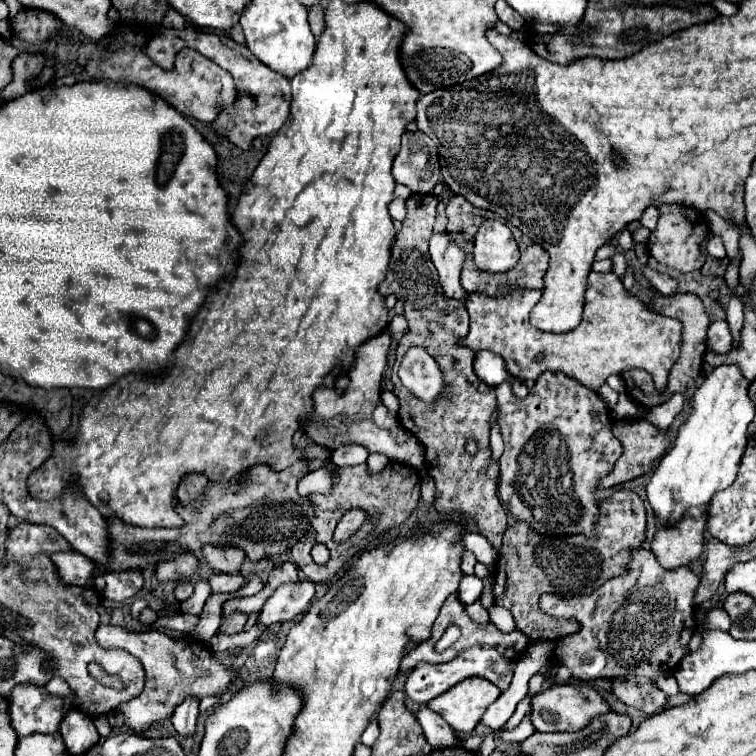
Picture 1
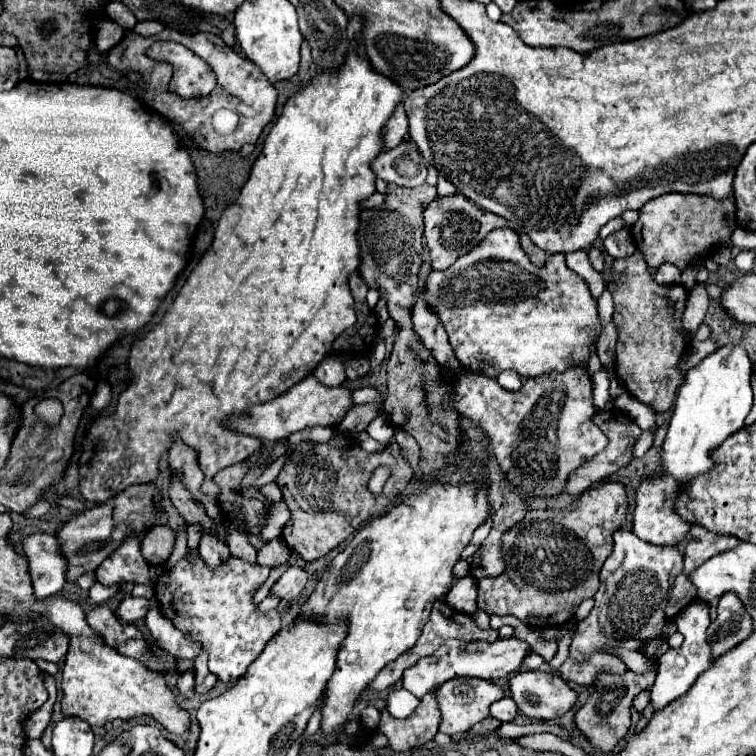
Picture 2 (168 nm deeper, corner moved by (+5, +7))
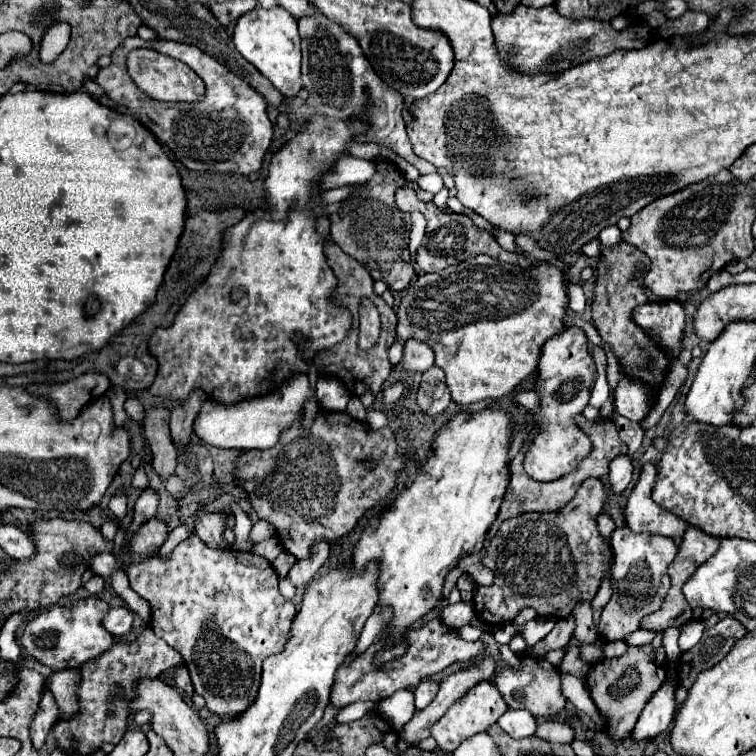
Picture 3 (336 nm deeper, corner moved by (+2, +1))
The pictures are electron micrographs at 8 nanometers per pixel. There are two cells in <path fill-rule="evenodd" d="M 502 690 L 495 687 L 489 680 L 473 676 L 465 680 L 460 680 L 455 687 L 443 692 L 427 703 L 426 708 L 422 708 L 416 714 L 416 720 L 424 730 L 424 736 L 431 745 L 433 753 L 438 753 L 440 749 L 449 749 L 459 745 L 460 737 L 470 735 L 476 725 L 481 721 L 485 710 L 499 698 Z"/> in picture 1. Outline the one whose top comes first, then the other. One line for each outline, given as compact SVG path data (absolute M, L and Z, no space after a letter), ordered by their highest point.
M473 676L460 680L455 687L429 701L427 707L440 714L456 735L465 737L476 728L485 710L499 698L501 692L489 680Z
M428 707L417 712L416 720L422 726L424 736L431 745L433 753L460 744L461 738L456 735L451 725L440 714L432 712Z

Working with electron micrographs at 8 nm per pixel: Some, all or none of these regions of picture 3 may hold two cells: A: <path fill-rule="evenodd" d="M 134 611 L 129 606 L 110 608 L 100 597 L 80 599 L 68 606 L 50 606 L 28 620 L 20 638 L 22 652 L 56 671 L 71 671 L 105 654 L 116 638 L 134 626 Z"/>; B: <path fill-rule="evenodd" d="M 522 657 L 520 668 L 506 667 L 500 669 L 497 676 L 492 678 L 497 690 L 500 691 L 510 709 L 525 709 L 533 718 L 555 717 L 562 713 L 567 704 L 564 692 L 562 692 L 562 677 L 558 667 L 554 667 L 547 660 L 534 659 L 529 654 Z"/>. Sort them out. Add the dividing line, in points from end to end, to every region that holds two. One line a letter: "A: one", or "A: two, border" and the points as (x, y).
A: two, border (110, 608), (103, 618), (103, 625), (115, 639)
B: one

